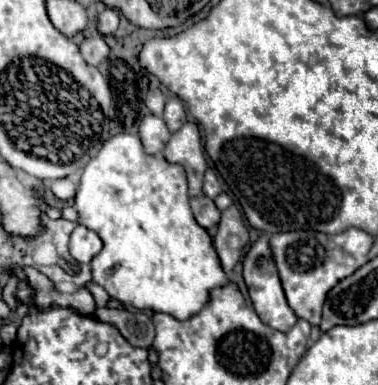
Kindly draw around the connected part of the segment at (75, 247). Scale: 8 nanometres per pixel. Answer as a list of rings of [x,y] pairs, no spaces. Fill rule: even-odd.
[[[79,224],[79,226],[71,232],[69,252],[71,252],[71,256],[73,256],[77,262],[89,264],[91,258],[101,252],[101,248],[103,248],[103,242],[101,242],[101,238],[99,238],[93,230],[89,230],[89,228],[85,228],[85,226]]]

